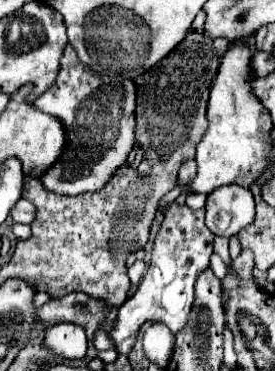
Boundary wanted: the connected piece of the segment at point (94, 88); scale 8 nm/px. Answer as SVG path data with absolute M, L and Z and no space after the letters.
M67 45L59 61L55 83L33 101L33 107L59 119L65 129L63 155L41 175L47 191L81 195L99 191L127 161L135 143L135 85L131 79L107 79L79 61Z

